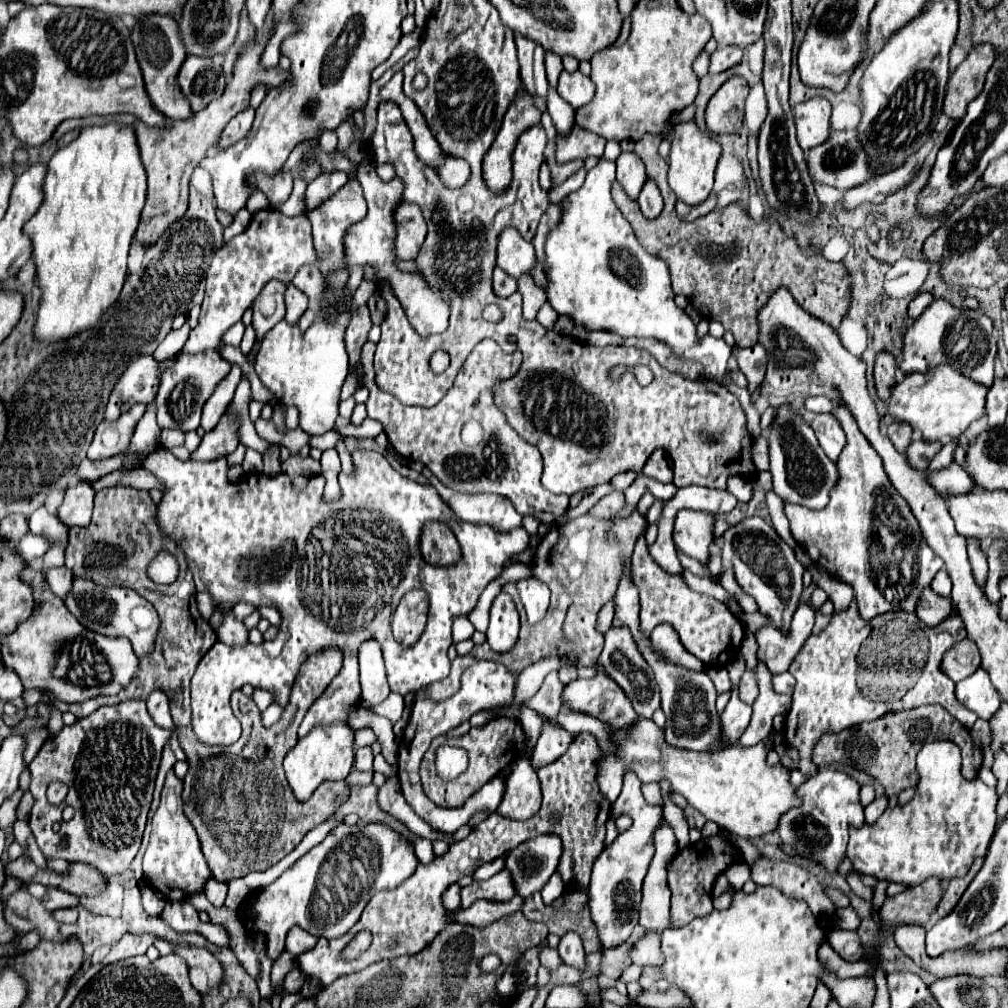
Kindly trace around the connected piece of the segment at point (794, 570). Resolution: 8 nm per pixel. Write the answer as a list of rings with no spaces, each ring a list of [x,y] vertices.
[[[744,517],[740,523],[730,525],[722,535],[722,559],[732,563],[742,591],[756,599],[760,611],[770,615],[778,629],[786,631],[794,609],[800,603],[804,567],[796,559],[794,551],[776,533],[776,529],[762,517]]]

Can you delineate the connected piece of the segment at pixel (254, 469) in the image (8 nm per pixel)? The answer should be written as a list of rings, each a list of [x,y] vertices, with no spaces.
[[[248,449],[246,457],[242,461],[242,467],[244,467],[244,473],[260,473],[262,471],[262,455]]]

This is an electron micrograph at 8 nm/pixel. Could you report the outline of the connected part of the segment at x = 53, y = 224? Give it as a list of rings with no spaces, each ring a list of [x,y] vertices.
[[[120,123],[84,127],[78,139],[58,149],[48,161],[42,191],[44,201],[38,213],[24,225],[24,235],[32,241],[36,283],[42,291],[32,331],[36,341],[58,343],[94,329],[108,307],[114,305],[126,281],[128,249],[146,203],[146,171],[140,161],[134,127]]]

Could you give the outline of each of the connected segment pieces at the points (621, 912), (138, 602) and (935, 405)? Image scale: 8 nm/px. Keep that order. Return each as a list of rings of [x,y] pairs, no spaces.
[[[626,773],[624,777],[624,787],[622,787],[622,793],[620,797],[614,801],[611,805],[611,818],[617,819],[620,815],[632,815],[632,827],[624,833],[620,833],[612,845],[608,845],[594,861],[592,865],[592,877],[590,877],[590,913],[592,913],[592,921],[598,925],[598,935],[600,935],[600,941],[602,941],[602,947],[616,947],[620,943],[624,943],[634,925],[638,923],[638,905],[640,905],[640,897],[642,897],[642,879],[648,871],[648,865],[652,861],[652,855],[654,855],[654,849],[650,845],[650,833],[654,833],[654,825],[658,825],[660,817],[662,817],[662,811],[654,805],[648,805],[644,803],[644,797],[642,797],[642,791],[640,791],[642,783],[640,779],[634,775],[634,773]]]
[[[78,577],[74,579],[74,589],[70,597],[66,597],[66,607],[70,609],[70,613],[74,613],[74,617],[78,617],[78,621],[82,621],[82,625],[86,625],[86,629],[106,635],[106,637],[130,639],[140,659],[148,657],[154,651],[156,635],[160,629],[160,617],[156,609],[144,597],[140,597],[134,589],[102,587],[102,585],[96,585],[92,581]]]
[[[938,365],[928,373],[908,373],[904,381],[890,385],[890,397],[886,401],[888,413],[902,423],[908,423],[913,431],[920,431],[926,441],[949,443],[960,437],[964,429],[984,415],[984,399],[988,389],[954,371],[950,365]]]

